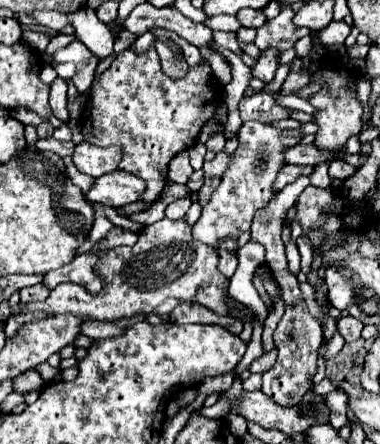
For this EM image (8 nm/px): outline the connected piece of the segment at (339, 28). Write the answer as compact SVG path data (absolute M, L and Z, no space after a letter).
M330 22L326 28L322 28L322 32L312 32L312 38L318 36L322 40L324 46L328 44L344 44L346 36L352 32L352 26L348 26L346 22Z

